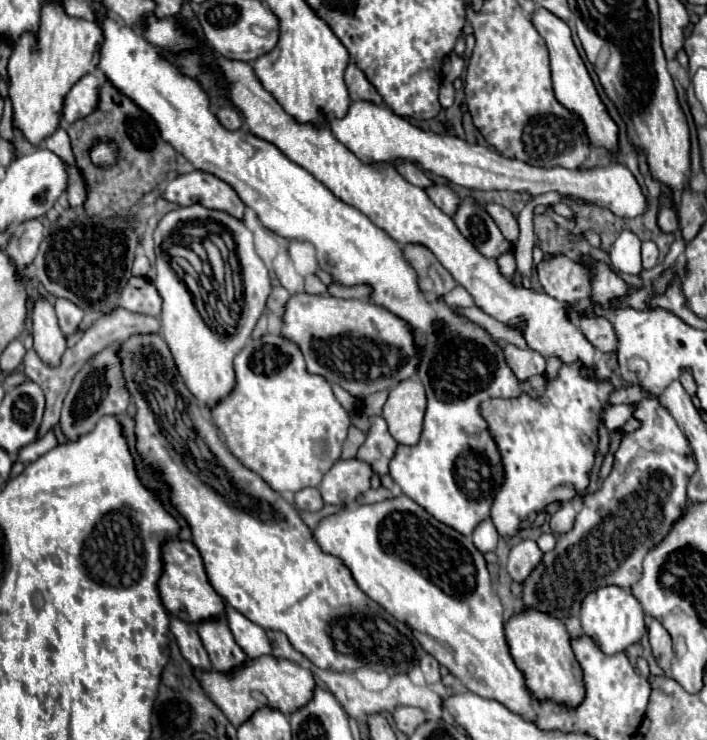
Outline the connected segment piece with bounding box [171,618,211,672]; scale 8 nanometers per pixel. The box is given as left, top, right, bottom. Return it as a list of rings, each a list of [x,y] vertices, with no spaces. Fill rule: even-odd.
[[[179,618],[171,620],[171,632],[177,638],[177,644],[181,648],[183,658],[201,672],[209,672],[211,664],[209,664],[209,656],[201,644],[201,638],[197,636],[197,626],[195,624],[187,624]]]

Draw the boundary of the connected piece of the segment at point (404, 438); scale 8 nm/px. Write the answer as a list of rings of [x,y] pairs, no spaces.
[[[417,378],[403,380],[389,390],[389,398],[383,408],[383,418],[397,444],[413,446],[421,440],[421,428],[427,408],[425,388]]]

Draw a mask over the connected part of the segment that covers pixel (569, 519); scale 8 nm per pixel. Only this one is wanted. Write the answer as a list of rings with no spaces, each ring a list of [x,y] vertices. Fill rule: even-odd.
[[[565,502],[551,518],[549,518],[549,526],[555,534],[565,534],[573,528],[575,524],[575,518],[577,518],[577,510],[571,502]]]

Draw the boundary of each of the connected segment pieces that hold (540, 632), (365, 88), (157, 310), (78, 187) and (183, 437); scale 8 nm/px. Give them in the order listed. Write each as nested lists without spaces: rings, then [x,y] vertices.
[[[525,610],[515,614],[507,626],[505,636],[513,662],[525,676],[525,686],[533,692],[535,700],[553,700],[555,704],[581,704],[585,698],[585,682],[581,666],[569,644],[565,624],[549,614],[537,610]]]
[[[349,64],[347,70],[345,70],[345,84],[349,88],[349,94],[351,94],[351,100],[371,100],[373,104],[377,106],[383,106],[383,100],[381,96],[377,94],[377,90],[367,82],[365,74],[355,66],[355,64]]]
[[[133,276],[121,292],[119,306],[129,312],[159,316],[161,314],[161,296],[151,280],[143,278],[143,276]]]
[[[66,164],[66,170],[68,174],[67,198],[69,198],[69,204],[71,206],[83,206],[83,202],[87,198],[87,192],[85,192],[85,184],[81,180],[81,174],[75,166],[68,164]]]
[[[159,334],[131,336],[121,342],[119,356],[123,360],[131,398],[137,404],[137,450],[143,462],[157,466],[161,476],[169,482],[173,490],[171,500],[191,526],[193,544],[201,552],[209,582],[217,594],[261,628],[285,632],[293,648],[319,668],[333,672],[371,668],[395,676],[407,674],[413,664],[419,666],[421,644],[413,638],[411,628],[397,622],[387,610],[373,602],[353,580],[353,574],[341,558],[317,546],[291,500],[269,488],[265,480],[245,468],[229,452],[217,428],[211,424],[207,410],[185,388],[165,340]]]

